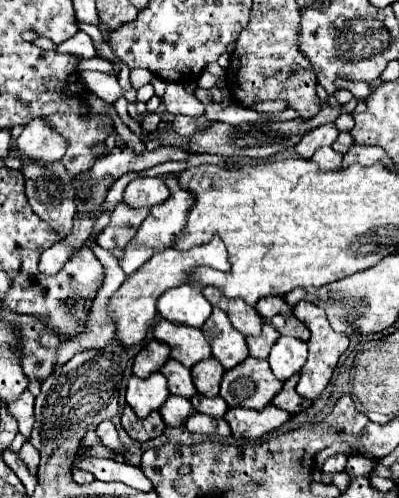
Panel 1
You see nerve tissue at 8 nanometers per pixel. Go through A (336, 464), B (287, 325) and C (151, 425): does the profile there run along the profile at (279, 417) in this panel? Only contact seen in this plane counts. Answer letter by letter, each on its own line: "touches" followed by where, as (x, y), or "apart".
A: apart
B: apart
C: apart

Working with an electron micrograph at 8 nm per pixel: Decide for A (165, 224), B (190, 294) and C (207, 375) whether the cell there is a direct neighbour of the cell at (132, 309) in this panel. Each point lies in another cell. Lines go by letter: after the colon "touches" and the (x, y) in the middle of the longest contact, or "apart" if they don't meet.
A: touches (148, 260)
B: touches (162, 294)
C: apart

